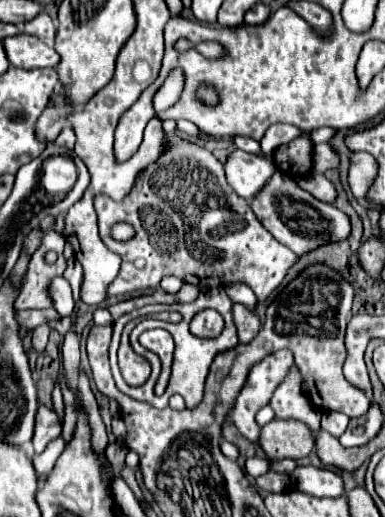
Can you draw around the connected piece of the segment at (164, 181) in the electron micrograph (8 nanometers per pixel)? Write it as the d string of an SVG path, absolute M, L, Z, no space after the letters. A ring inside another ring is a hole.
M168 135L166 137L168 149L158 159L158 163L152 163L142 171L138 177L138 183L122 199L122 203L114 203L106 195L98 195L94 201L96 213L98 213L98 227L100 227L100 239L104 245L118 253L122 259L118 277L110 283L108 295L120 297L124 293L132 293L138 289L150 289L158 287L162 277L174 275L180 277L184 283L192 283L198 289L210 289L210 287L224 287L228 283L246 283L258 297L258 301L266 301L266 297L284 281L288 269L296 263L298 255L292 253L288 247L278 243L254 217L248 201L238 197L234 189L226 183L224 177L224 165L206 149L200 149L198 145ZM116 223L128 223L134 227L134 237L128 241L116 241L110 233L112 225Z

